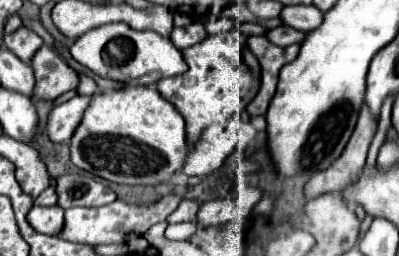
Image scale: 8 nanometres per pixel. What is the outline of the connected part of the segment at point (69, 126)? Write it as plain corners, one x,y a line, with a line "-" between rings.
98,89
98,91
92,93
92,95
76,95
74,99
70,99
70,101
66,101
66,103
54,107
52,113
50,113
50,119
48,119
48,125
46,125
44,133
46,133
52,141
58,141
58,143
60,143
60,141
68,141
68,139
74,135
78,123
82,121
82,115
84,115
86,107
90,107
92,99
94,99
96,95
100,95
100,93
102,93
102,91

